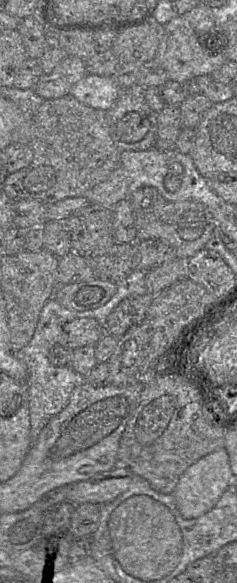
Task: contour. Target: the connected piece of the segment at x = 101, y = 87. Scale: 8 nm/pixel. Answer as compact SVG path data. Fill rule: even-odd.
M87 74L72 87L70 95L88 106L107 111L115 105L121 91L113 77Z

